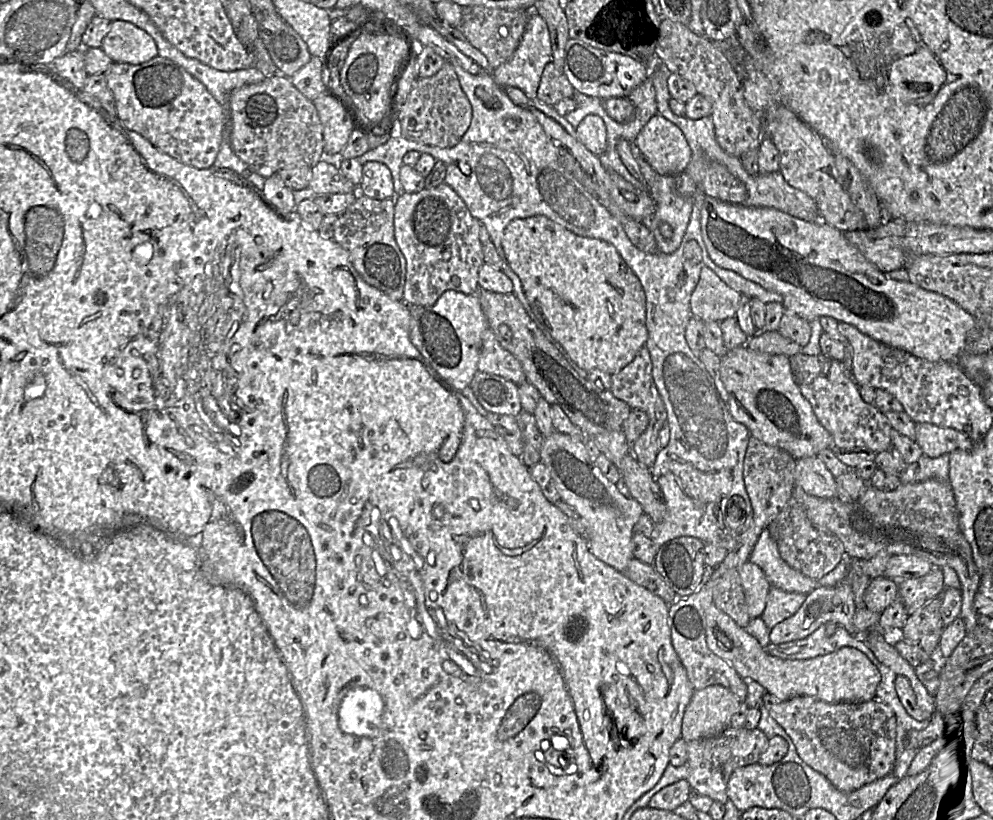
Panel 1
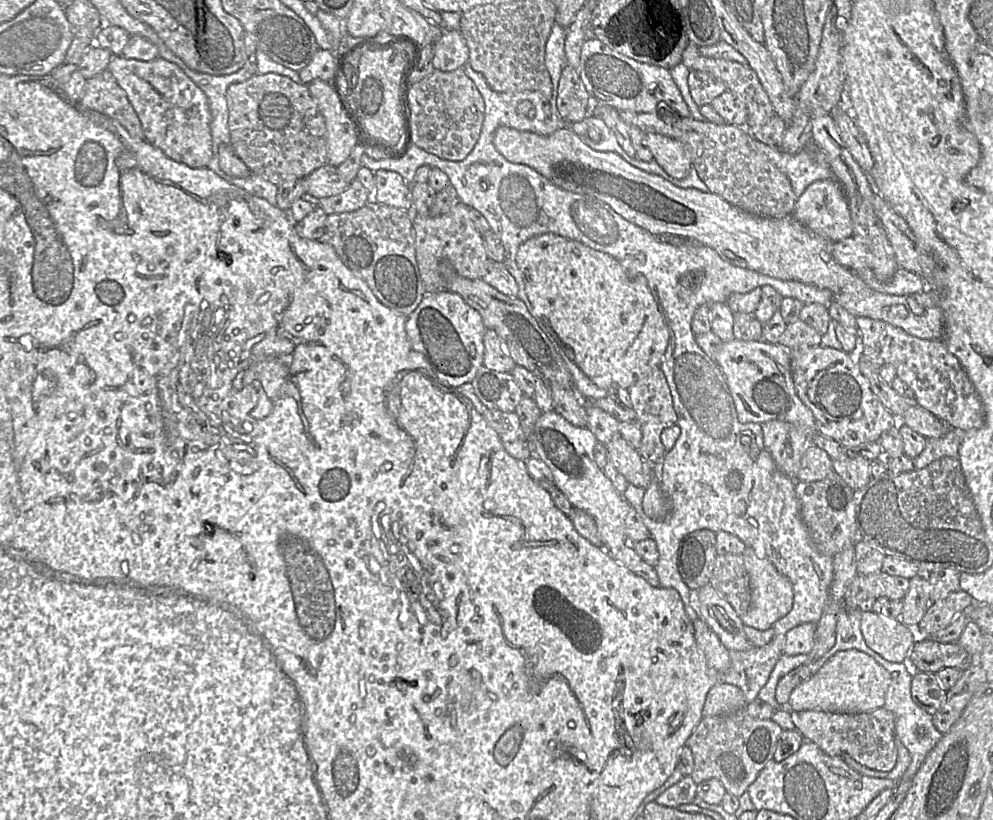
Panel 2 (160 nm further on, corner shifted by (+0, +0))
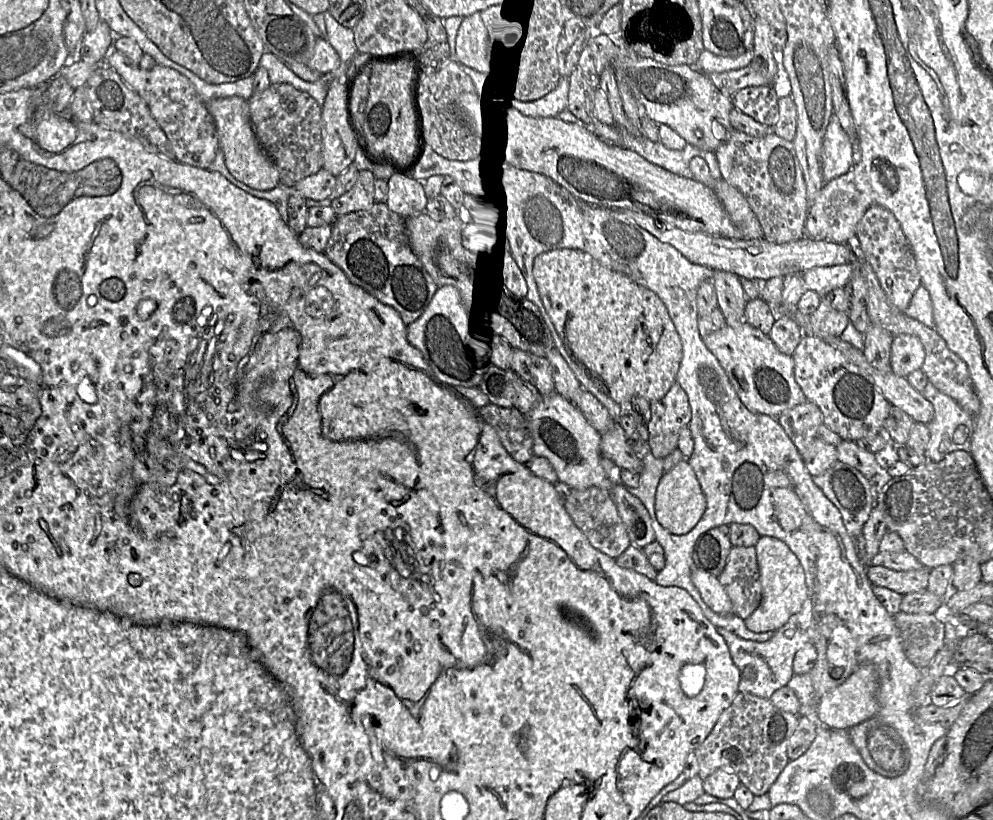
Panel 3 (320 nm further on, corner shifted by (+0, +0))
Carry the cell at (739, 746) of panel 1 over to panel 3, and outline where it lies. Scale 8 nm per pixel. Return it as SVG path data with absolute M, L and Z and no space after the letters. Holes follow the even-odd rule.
M738 693L731 705L720 715L710 734L694 751L698 761L698 776L704 780L718 769L735 773L740 784L747 787L754 796L768 793L790 759L787 756L789 738L794 733L799 716L775 707L769 699L748 693Z

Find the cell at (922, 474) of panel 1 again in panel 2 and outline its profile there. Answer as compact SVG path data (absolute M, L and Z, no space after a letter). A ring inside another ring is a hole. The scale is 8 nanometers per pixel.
M949 428L948 431L939 438L927 439L923 451L913 459L914 469L923 469L943 457L958 458L961 440L962 433L952 428Z

